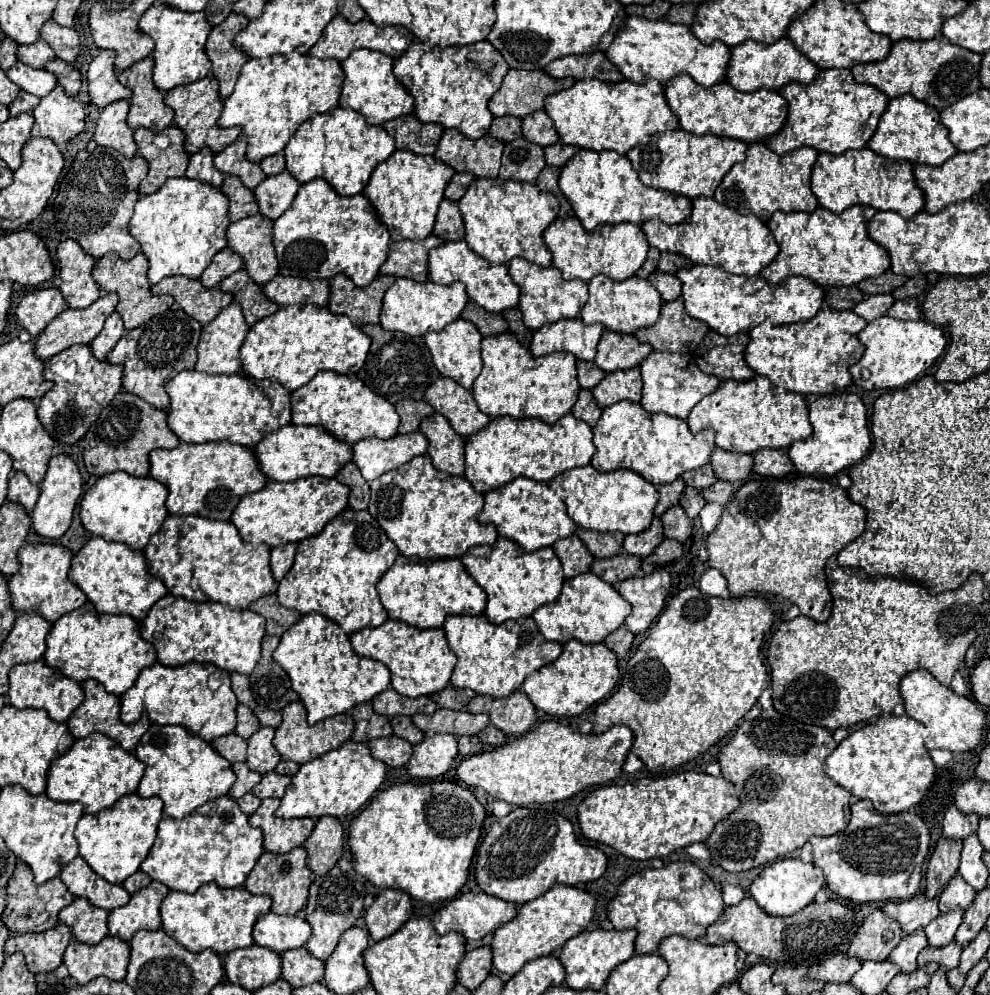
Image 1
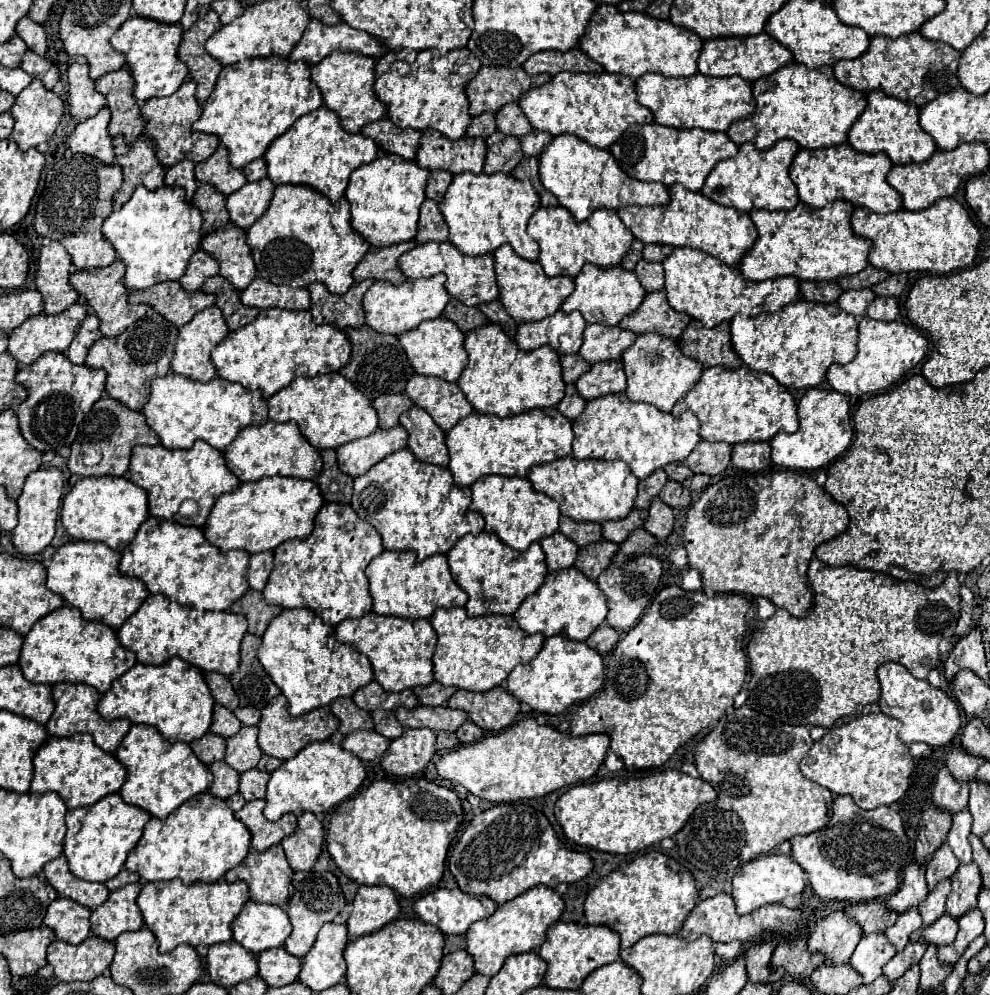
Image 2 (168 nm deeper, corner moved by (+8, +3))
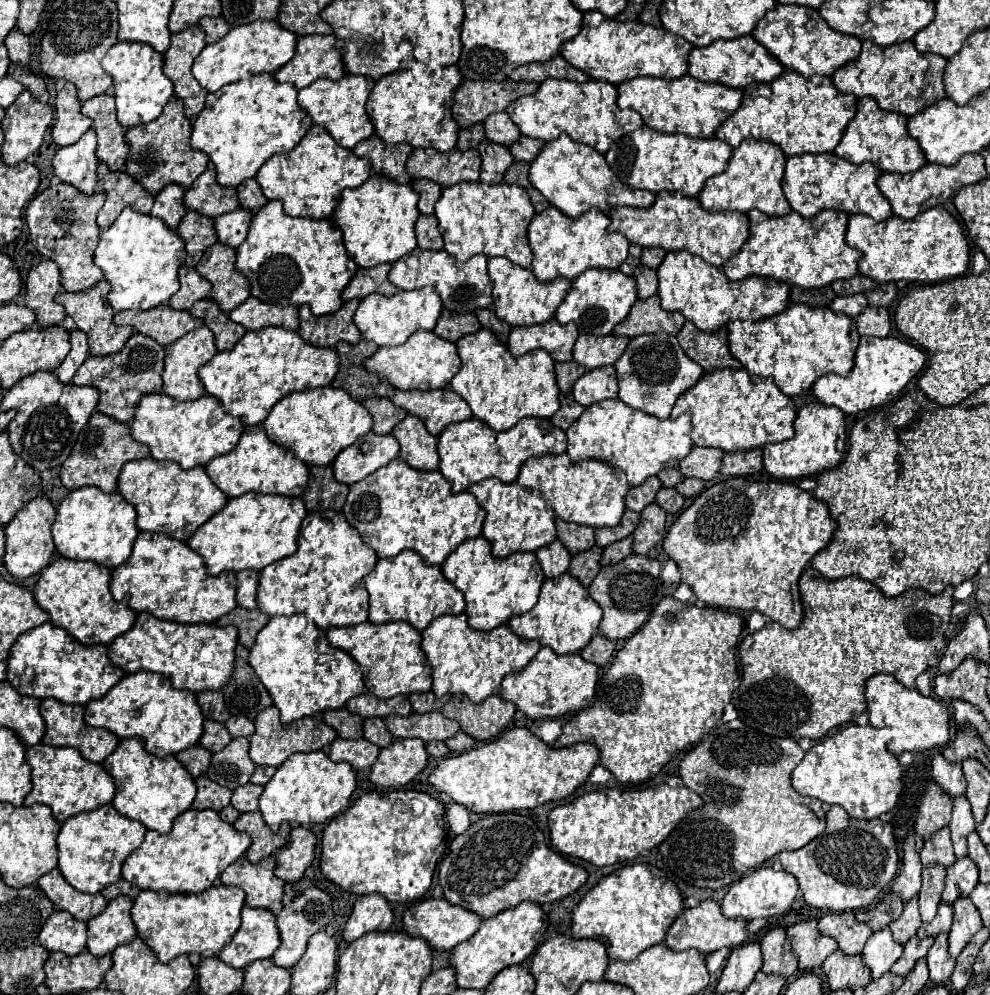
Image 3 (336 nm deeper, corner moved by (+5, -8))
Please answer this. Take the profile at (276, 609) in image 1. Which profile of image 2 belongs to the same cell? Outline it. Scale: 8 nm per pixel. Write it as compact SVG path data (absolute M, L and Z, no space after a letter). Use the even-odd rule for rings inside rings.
M248 590L240 600L230 606L230 612L242 614L248 620L248 632L254 636L262 636L268 622L282 612L280 606L268 604L260 592Z

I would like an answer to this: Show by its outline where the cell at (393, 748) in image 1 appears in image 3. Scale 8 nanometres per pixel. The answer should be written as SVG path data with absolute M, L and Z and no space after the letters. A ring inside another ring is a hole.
M337 737L331 743L329 757L333 761L351 763L353 769L369 769L379 755L379 747L367 739L341 739Z

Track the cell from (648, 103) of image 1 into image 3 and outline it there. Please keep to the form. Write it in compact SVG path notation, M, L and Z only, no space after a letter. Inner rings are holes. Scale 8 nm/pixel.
M548 78L539 85L537 93L519 97L511 107L507 107L507 113L519 131L527 137L555 141L565 131L573 141L589 145L605 155L619 137L641 129L644 125L641 115L636 111L619 109L617 97L617 87L607 81L589 81L577 85L566 79Z

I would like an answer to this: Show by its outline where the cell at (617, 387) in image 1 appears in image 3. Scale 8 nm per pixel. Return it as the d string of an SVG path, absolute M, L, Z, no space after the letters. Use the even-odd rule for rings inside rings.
M599 367L589 373L585 373L581 379L575 381L573 397L583 407L589 407L603 399L615 399L617 397L617 375L615 367Z

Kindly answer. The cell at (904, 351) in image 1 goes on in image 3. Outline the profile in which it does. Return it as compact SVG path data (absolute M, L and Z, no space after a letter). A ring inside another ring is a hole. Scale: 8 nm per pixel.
M891 335L883 339L861 337L853 371L847 377L823 375L821 379L815 381L813 393L821 403L839 407L847 415L873 409L873 407L881 407L881 405L895 401L901 389L923 369L923 365L925 365L925 353L909 341L903 341Z

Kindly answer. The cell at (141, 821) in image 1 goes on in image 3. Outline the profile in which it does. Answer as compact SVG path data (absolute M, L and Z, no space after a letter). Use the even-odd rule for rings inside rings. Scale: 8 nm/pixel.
M103 805L91 813L79 813L71 819L67 819L61 827L61 833L57 837L57 847L59 847L59 871L61 875L67 879L67 883L71 883L77 891L81 893L99 893L103 891L107 885L115 883L121 879L121 867L125 863L125 859L143 843L145 837L145 827L139 821L131 821L129 817L121 815L119 811L115 811L113 805Z

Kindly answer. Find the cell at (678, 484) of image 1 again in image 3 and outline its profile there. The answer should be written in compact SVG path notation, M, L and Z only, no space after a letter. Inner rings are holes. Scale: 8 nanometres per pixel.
M657 477L647 479L647 483L643 483L643 487L631 487L627 493L627 507L631 511L641 513L647 505L651 505L655 501L655 495L659 489L661 489L661 483Z

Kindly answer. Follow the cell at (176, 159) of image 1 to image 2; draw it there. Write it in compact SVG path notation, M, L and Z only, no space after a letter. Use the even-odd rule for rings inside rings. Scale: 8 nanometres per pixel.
M122 136L112 138L114 144L114 164L118 164L124 172L124 182L120 190L114 194L114 202L122 206L128 202L132 192L138 184L144 184L148 190L156 190L164 184L164 168L156 162L154 146L146 136L140 136L140 140L126 144Z

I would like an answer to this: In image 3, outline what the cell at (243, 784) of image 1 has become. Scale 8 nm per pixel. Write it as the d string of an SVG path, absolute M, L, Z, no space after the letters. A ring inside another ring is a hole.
M199 777L195 779L197 783L197 797L193 801L195 809L213 809L213 811L221 811L223 807L227 807L231 803L231 789L221 787L219 783L211 781L209 777Z

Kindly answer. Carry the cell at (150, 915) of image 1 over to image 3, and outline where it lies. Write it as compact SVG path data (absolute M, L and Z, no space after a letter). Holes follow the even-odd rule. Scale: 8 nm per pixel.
M119 895L113 901L109 901L107 909L89 919L89 939L87 949L95 957L111 953L115 947L125 945L135 939L137 929L131 919L131 907L133 899L127 895Z

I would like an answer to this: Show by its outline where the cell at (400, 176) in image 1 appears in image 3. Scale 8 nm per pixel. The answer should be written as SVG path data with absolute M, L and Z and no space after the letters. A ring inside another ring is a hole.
M373 173L361 187L343 191L343 199L335 209L333 221L341 227L347 253L357 259L359 267L369 269L379 263L395 263L417 247L417 203L419 193L413 189L411 183L401 185L379 173Z

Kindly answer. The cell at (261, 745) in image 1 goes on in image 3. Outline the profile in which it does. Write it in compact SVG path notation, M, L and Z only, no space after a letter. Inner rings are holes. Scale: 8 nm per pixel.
M237 737L227 749L213 755L207 777L233 791L235 787L249 783L253 771L255 763L249 757L249 739Z

